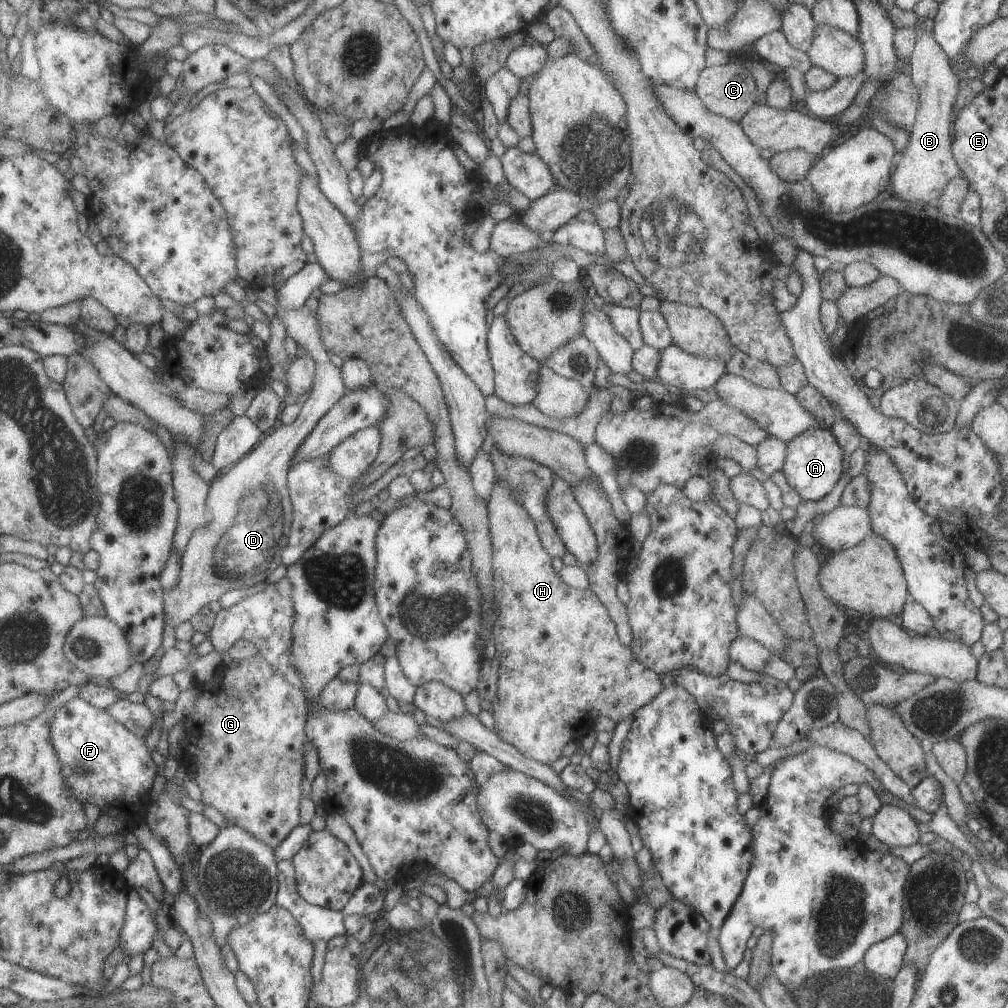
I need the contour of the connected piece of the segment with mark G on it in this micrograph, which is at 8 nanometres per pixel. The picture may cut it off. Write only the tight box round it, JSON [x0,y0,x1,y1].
[181,655,307,850]

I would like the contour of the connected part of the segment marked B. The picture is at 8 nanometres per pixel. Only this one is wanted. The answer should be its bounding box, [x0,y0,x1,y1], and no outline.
[890,24,962,204]

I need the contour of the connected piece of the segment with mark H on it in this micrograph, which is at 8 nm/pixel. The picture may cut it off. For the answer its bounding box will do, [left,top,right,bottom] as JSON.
[486,480,661,765]

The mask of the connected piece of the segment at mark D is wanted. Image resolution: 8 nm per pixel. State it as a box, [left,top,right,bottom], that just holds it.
[162,305,346,627]

